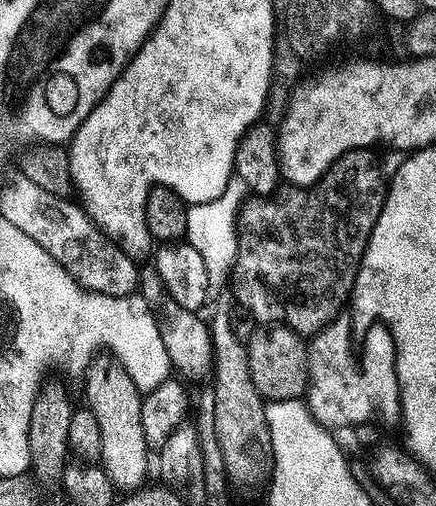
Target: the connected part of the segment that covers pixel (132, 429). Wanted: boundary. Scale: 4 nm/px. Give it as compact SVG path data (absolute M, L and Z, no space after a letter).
M112 354L95 355L84 369L83 375L85 375L84 403L99 421L99 431L103 438L103 450L99 457L100 467L104 468L111 478L114 489L136 490L146 483L145 475L149 472L149 452L151 452L151 445L143 434L143 406L141 405L143 394L135 386L135 382L131 382L131 374L123 370L120 360Z

